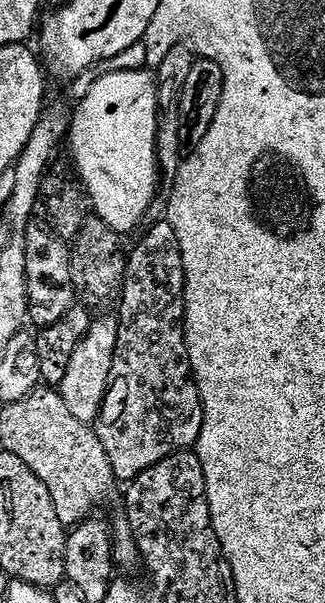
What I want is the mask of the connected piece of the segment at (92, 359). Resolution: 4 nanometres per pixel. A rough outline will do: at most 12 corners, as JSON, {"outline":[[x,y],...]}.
{"outline":[[119,319],[92,321],[57,387],[88,424],[111,384]]}

